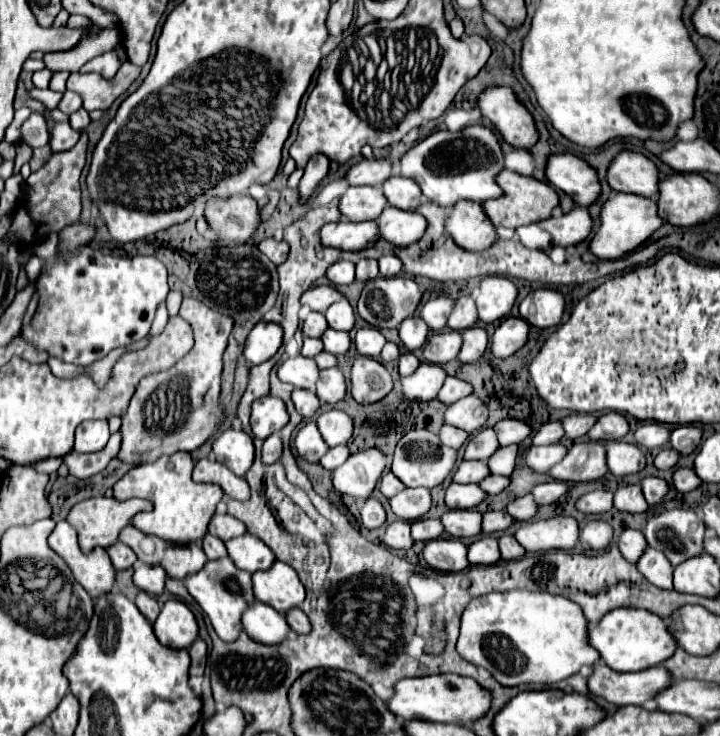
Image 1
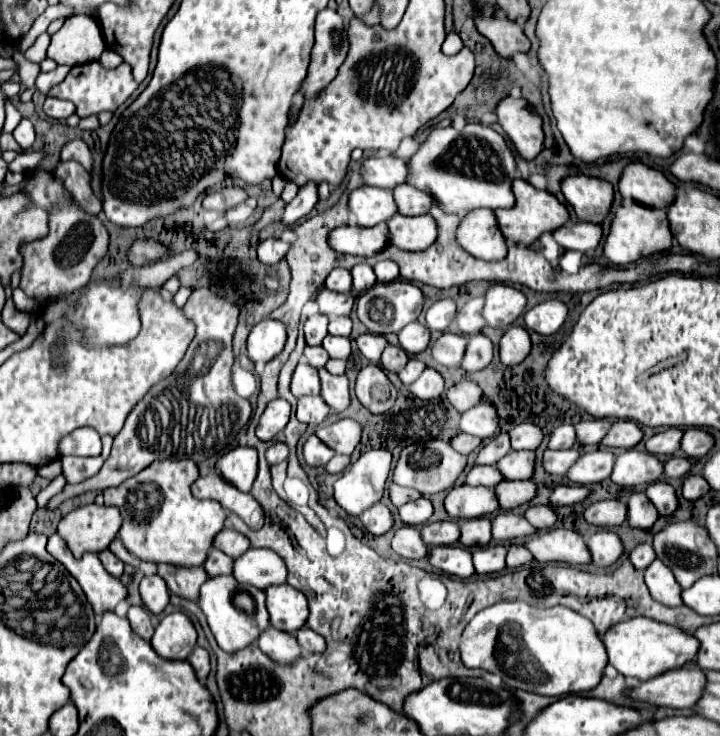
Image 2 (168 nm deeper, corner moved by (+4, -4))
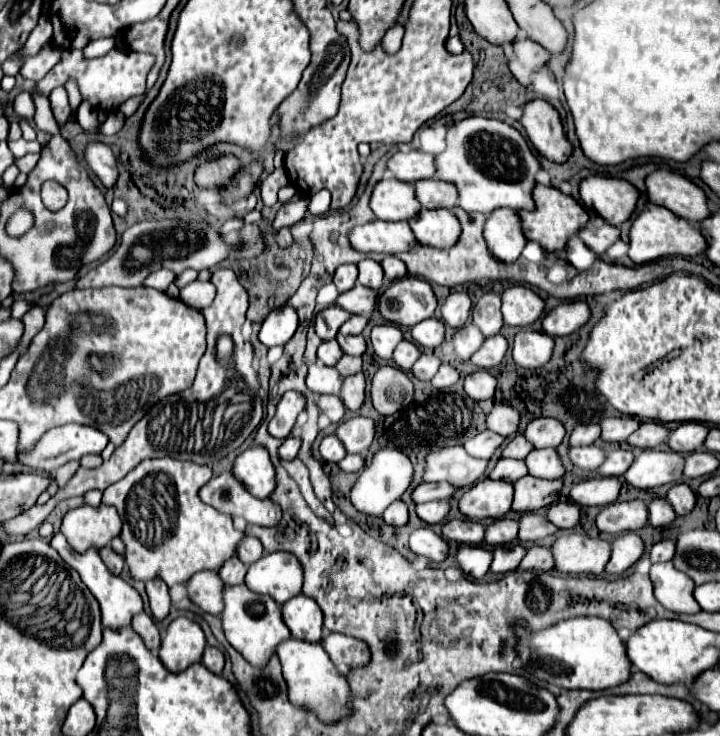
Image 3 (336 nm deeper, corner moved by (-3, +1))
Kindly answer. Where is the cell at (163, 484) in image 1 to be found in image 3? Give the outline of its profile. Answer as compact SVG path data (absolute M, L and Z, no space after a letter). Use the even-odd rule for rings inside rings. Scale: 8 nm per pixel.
M151 458L103 492L103 504L115 506L123 520L119 538L125 544L123 556L133 580L161 578L171 588L173 584L185 584L195 572L219 570L235 554L243 532L233 526L231 516L215 512L199 500L197 492L209 480L209 466Z

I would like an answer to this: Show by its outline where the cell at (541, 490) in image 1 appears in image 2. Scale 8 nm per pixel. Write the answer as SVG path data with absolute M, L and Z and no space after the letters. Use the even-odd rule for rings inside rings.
M558 485L550 493L550 505L560 507L560 505L574 505L580 503L588 495L588 489L582 485Z

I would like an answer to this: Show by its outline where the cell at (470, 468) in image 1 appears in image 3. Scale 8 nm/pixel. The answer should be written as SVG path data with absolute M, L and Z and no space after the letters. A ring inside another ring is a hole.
M501 458L493 472L489 474L491 480L505 480L505 482L515 482L523 476L527 476L527 466L523 460L511 460L511 458Z

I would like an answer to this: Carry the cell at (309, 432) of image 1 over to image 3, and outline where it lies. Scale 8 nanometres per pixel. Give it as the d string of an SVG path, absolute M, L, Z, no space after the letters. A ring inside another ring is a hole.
M329 434L329 436L323 438L323 442L319 446L319 452L321 452L323 460L327 460L327 462L339 462L347 454L345 446L341 444L341 440L335 434Z

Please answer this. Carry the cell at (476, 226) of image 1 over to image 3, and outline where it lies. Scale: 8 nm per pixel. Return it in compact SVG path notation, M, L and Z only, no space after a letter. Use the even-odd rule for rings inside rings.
M509 208L495 210L487 218L483 234L489 252L501 262L515 262L527 244L519 214Z

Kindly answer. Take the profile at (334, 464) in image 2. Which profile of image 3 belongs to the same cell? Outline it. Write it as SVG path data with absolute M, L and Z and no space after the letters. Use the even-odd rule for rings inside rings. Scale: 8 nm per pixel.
M347 454L341 462L339 462L339 468L345 470L345 472L361 472L365 468L365 456L361 454Z

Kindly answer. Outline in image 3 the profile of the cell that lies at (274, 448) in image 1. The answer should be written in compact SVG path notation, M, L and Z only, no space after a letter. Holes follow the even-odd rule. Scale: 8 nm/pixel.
M289 436L289 438L283 440L283 444L281 444L281 448L279 448L279 456L281 456L283 460L293 460L293 458L297 456L299 448L301 448L301 440Z

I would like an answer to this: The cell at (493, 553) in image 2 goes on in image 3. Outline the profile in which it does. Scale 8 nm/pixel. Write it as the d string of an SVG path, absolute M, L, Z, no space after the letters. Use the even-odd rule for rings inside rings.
M507 544L507 546L497 546L493 550L493 564L491 564L491 572L495 574L507 574L517 570L517 566L521 564L523 556L527 554L527 550L521 544Z

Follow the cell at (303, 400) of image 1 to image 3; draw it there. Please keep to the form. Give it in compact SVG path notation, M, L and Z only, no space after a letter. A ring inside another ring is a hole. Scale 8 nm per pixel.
M329 394L319 398L319 408L331 422L341 422L341 418L345 416L345 410L347 410L339 396L329 396Z

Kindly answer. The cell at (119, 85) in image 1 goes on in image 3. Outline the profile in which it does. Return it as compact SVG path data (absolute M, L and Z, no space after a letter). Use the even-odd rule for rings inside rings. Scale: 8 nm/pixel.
M63 50L61 60L47 72L47 76L43 80L39 80L35 84L35 92L39 96L49 96L53 88L63 86L67 78L75 78L79 82L79 90L81 96L85 100L89 100L93 106L97 106L99 110L105 112L113 112L117 110L127 98L131 96L139 96L145 92L145 80L149 70L153 68L155 58L151 54L137 54L137 52L123 52L123 50L109 50L105 56L101 58L85 58L81 50Z

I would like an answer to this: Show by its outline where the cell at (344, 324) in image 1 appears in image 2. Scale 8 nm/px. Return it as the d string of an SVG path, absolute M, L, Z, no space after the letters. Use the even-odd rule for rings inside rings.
M350 317L330 319L328 331L330 331L330 335L344 335L344 337L348 337L350 331L352 331L352 321L350 321Z

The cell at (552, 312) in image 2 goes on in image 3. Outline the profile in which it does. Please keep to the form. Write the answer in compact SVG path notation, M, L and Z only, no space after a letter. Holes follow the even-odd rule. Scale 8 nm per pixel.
M573 300L557 306L543 318L543 330L551 336L567 336L585 326L591 318L591 310L585 300Z

